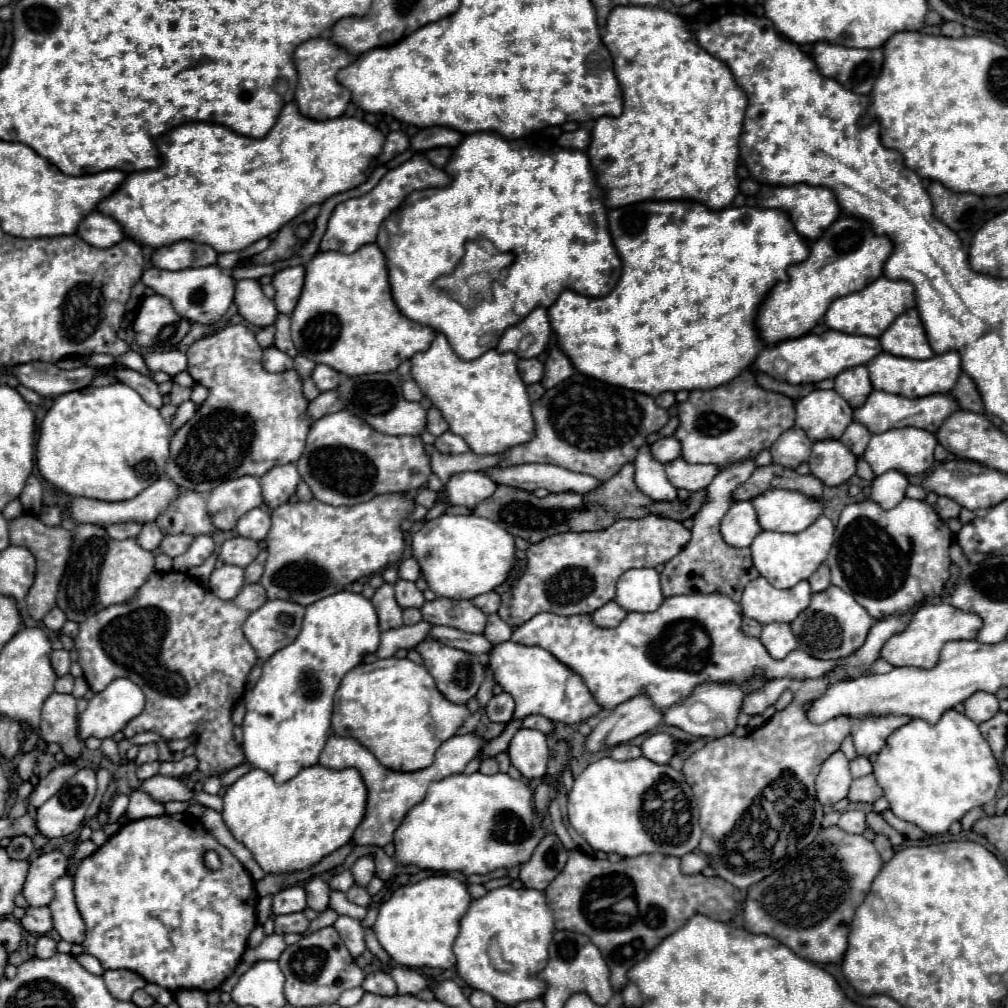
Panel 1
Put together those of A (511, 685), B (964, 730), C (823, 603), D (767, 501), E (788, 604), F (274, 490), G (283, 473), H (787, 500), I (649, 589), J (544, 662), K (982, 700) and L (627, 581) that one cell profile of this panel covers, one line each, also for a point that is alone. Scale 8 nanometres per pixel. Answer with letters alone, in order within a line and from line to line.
A J
B
C
D H
E
F G
I L
K

